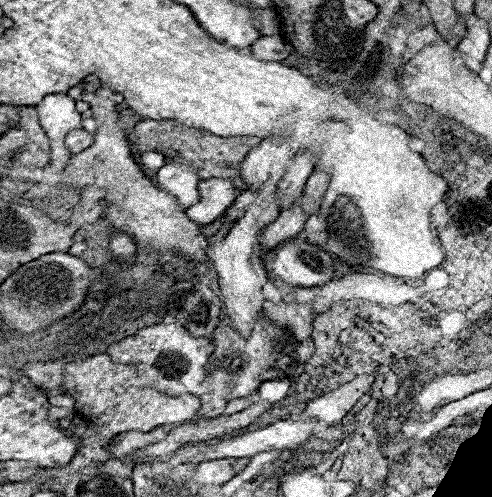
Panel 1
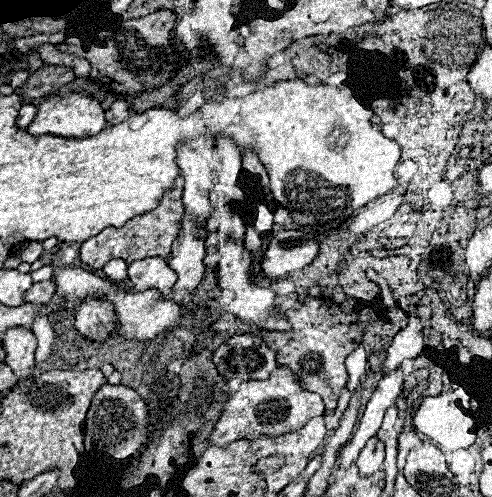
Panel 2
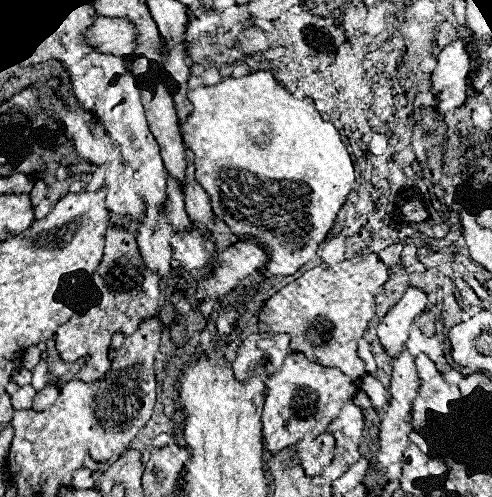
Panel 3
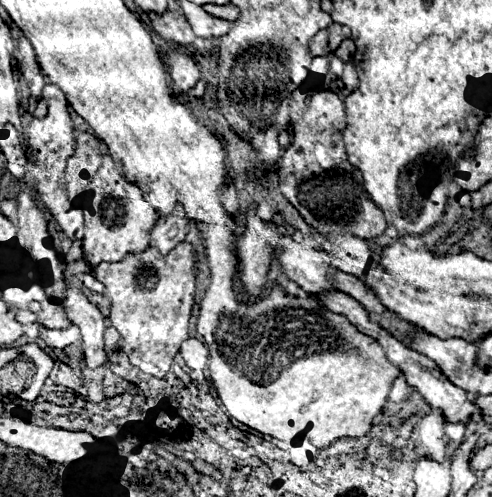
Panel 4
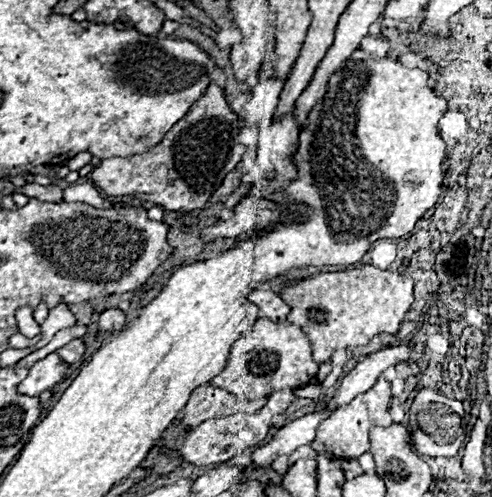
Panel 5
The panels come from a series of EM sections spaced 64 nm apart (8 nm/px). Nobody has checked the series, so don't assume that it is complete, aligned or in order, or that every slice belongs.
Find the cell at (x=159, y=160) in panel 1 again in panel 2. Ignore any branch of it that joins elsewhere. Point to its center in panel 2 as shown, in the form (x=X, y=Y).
(x=116, y=270)

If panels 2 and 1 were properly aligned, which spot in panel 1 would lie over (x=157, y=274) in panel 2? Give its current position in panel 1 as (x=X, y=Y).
(x=183, y=190)

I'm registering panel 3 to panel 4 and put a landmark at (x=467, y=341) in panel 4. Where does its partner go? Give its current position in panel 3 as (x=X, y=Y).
(x=120, y=65)

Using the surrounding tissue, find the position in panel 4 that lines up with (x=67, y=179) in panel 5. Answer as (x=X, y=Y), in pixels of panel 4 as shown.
(x=335, y=61)

